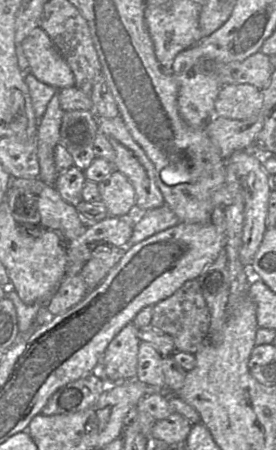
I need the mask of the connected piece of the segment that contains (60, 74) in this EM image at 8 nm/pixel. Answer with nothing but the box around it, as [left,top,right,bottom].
[21,27,75,90]

